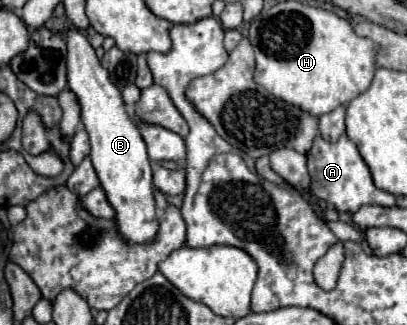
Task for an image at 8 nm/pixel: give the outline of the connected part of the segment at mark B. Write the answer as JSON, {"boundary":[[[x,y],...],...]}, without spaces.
{"boundary":[[[68,29],[64,33],[64,41],[66,41],[66,63],[68,63],[68,89],[76,95],[78,105],[80,105],[80,119],[90,135],[90,157],[94,163],[94,169],[100,177],[100,185],[106,191],[106,197],[110,201],[110,205],[116,209],[116,223],[118,229],[122,233],[122,237],[128,243],[148,243],[156,237],[158,233],[158,217],[156,217],[156,205],[154,205],[154,195],[152,195],[152,167],[150,167],[150,159],[146,153],[146,143],[140,135],[138,125],[130,119],[130,115],[126,113],[122,95],[118,91],[118,87],[110,81],[108,71],[104,71],[104,67],[100,65],[92,45],[88,43],[88,39],[78,31],[78,29]]]}

